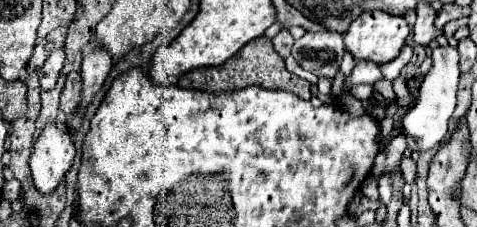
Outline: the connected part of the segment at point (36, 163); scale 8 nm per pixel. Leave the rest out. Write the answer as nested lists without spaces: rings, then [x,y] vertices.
[[[55,122],[45,124],[33,144],[33,154],[29,160],[37,190],[43,194],[53,192],[73,166],[73,158],[73,132],[69,128],[57,128]]]

